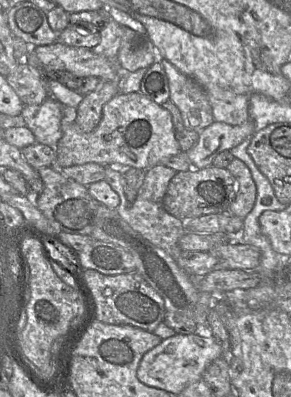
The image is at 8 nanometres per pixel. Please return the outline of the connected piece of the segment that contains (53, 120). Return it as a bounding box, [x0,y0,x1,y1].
[21,97,63,149]

